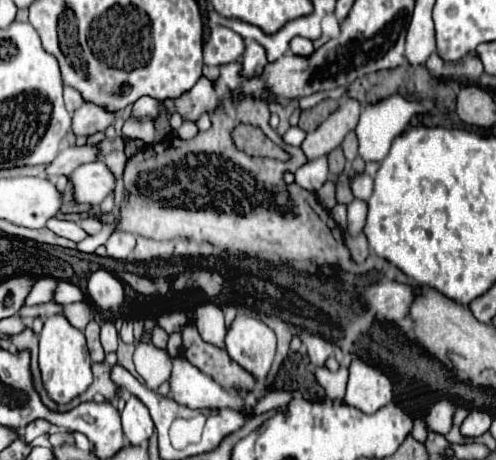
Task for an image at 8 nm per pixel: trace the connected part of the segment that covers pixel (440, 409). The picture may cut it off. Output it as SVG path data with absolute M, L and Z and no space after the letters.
M442 396L428 412L426 416L426 422L428 422L428 428L438 432L438 434L448 434L452 430L452 420L454 420L454 402L446 396Z

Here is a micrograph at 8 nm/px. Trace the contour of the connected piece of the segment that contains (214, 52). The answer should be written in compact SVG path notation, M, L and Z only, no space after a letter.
M216 26L210 34L210 40L204 44L204 64L222 66L242 58L246 46L240 34L226 26Z

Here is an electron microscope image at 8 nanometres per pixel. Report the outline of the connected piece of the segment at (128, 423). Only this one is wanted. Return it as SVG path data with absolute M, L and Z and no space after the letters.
M134 396L126 398L126 408L122 410L122 428L130 444L142 444L154 432L154 422L148 408Z

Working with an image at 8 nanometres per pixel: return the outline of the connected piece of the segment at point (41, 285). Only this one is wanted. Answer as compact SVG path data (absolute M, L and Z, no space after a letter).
M40 278L30 294L26 296L26 304L28 306L38 306L38 304L44 304L48 300L52 300L52 294L54 294L54 288L56 288L56 280L54 278Z

